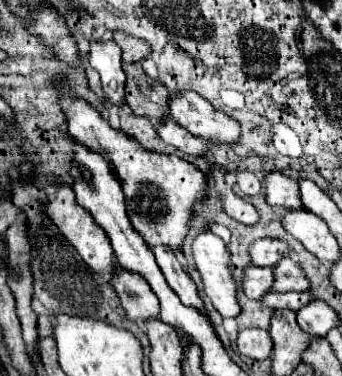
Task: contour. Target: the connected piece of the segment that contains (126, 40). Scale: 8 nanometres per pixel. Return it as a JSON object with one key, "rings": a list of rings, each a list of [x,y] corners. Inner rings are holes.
{"rings":[[[115,31],[113,41],[121,47],[123,51],[123,61],[133,63],[133,61],[143,61],[149,55],[149,45],[137,37],[129,37],[125,33]]]}

